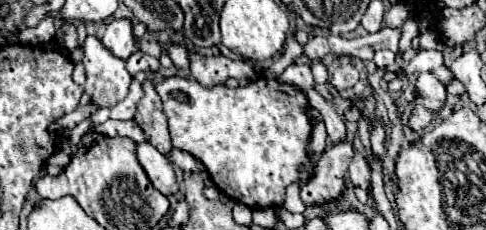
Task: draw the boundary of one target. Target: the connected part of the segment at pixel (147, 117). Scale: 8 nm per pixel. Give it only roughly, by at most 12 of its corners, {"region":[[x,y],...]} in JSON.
{"region":[[143,81],[133,121],[165,157],[173,151],[155,83]]}

